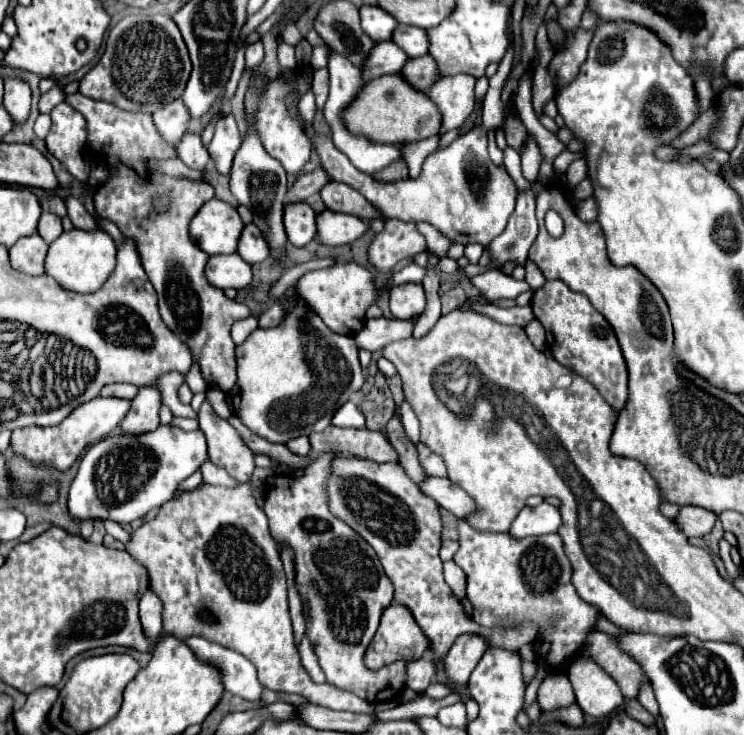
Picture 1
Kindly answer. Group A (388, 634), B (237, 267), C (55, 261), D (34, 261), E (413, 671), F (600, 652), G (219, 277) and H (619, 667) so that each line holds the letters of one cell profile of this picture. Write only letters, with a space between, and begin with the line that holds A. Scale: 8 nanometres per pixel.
A
B G
C
D
E
F H

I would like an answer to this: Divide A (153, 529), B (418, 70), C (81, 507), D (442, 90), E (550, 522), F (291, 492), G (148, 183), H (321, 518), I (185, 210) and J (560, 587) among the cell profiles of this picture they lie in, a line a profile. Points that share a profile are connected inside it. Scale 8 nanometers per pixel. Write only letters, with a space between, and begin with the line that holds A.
A
B
C
D
E
F H
G I
J

